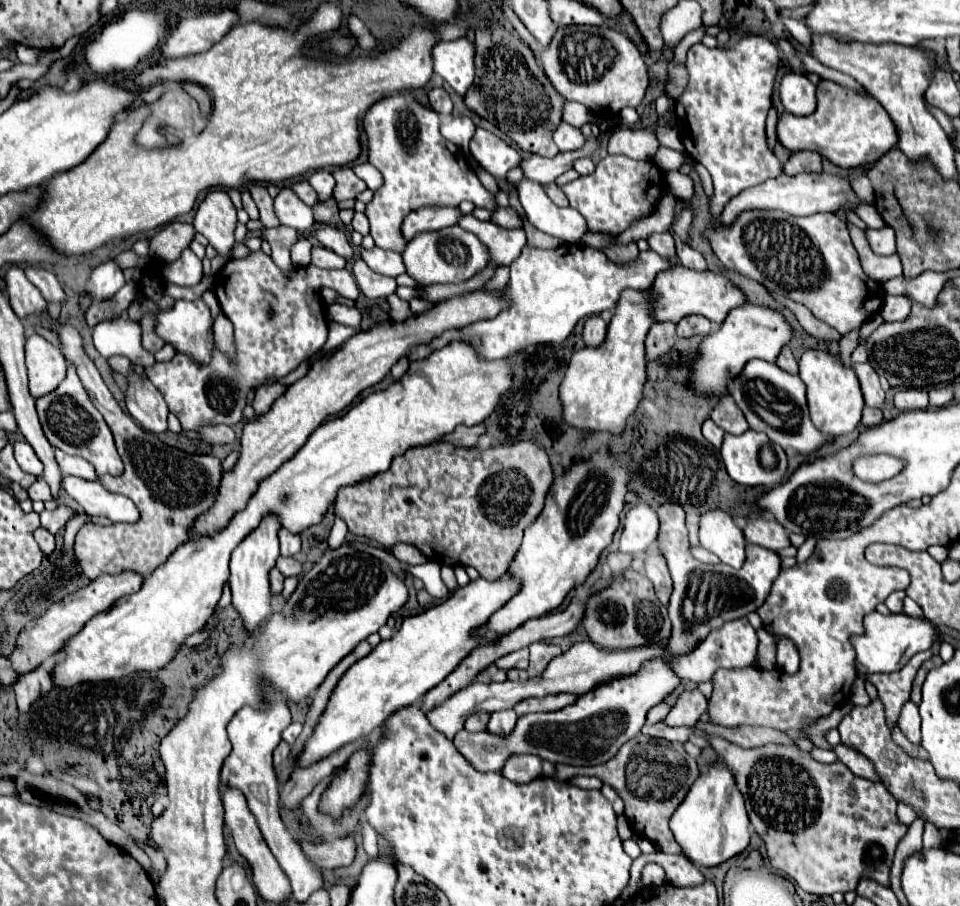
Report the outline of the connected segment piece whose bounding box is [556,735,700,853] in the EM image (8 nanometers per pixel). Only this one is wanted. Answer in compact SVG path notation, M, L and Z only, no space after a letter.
M636 735L626 741L616 757L596 767L570 767L556 765L556 775L566 781L576 775L594 775L604 785L610 785L624 801L624 815L634 833L642 835L650 843L658 845L662 853L680 853L674 835L670 833L670 815L684 801L690 785L700 775L696 761L684 751L680 743L670 743L666 739L654 739L648 735Z

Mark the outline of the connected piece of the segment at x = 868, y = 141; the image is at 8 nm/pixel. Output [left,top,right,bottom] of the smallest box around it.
[778,81,898,169]

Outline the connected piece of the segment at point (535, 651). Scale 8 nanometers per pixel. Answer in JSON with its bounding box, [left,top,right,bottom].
[528,641,562,677]

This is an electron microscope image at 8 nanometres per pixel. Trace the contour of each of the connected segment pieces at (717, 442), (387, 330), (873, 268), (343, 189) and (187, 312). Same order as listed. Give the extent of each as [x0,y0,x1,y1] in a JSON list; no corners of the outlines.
[[702,419,724,447],[188,291,508,539],[848,223,902,283],[332,167,366,201],[156,301,214,363]]

